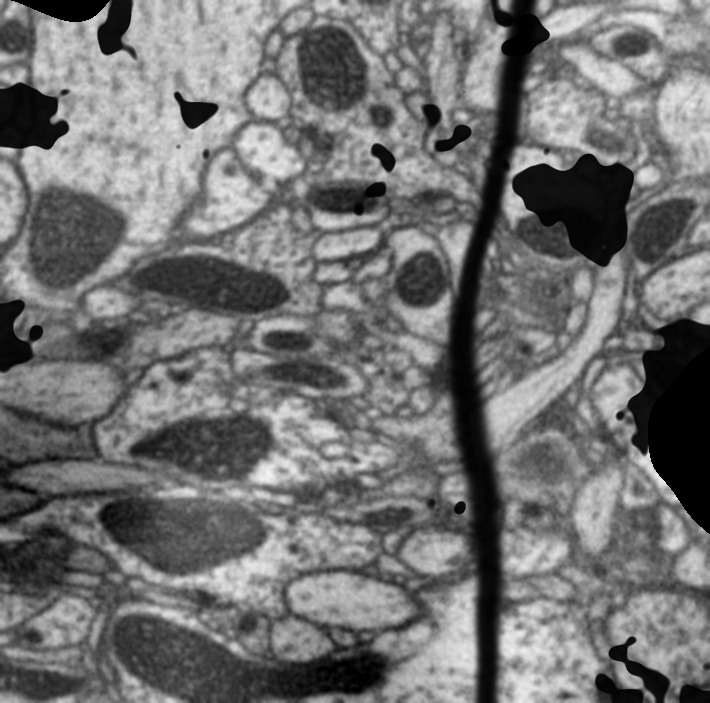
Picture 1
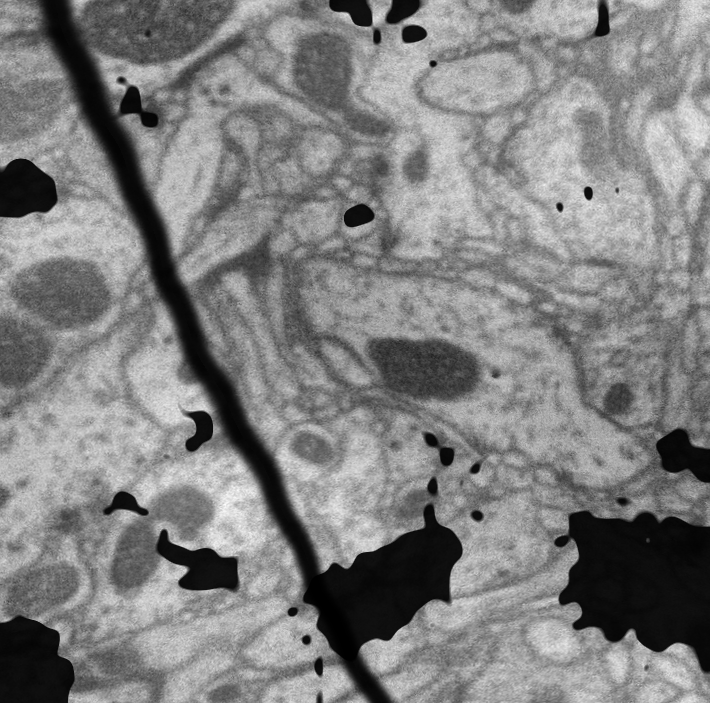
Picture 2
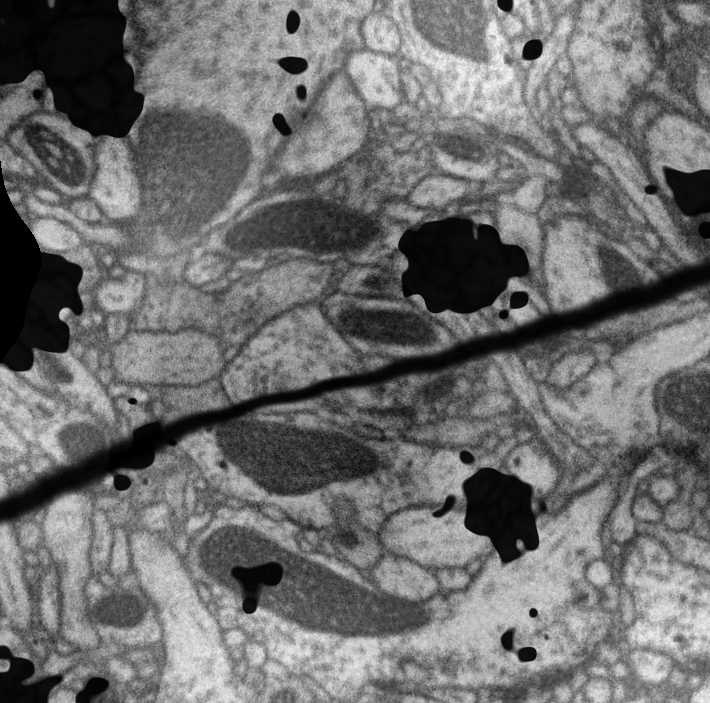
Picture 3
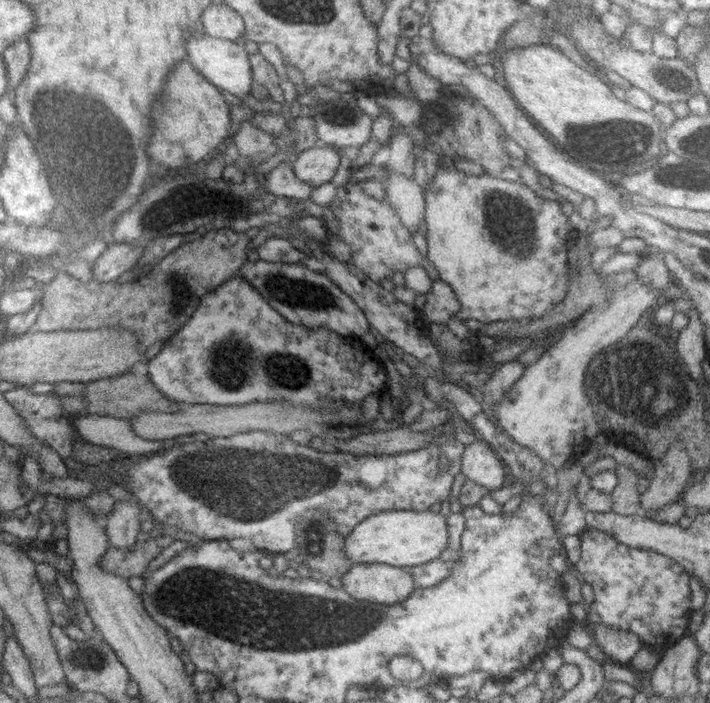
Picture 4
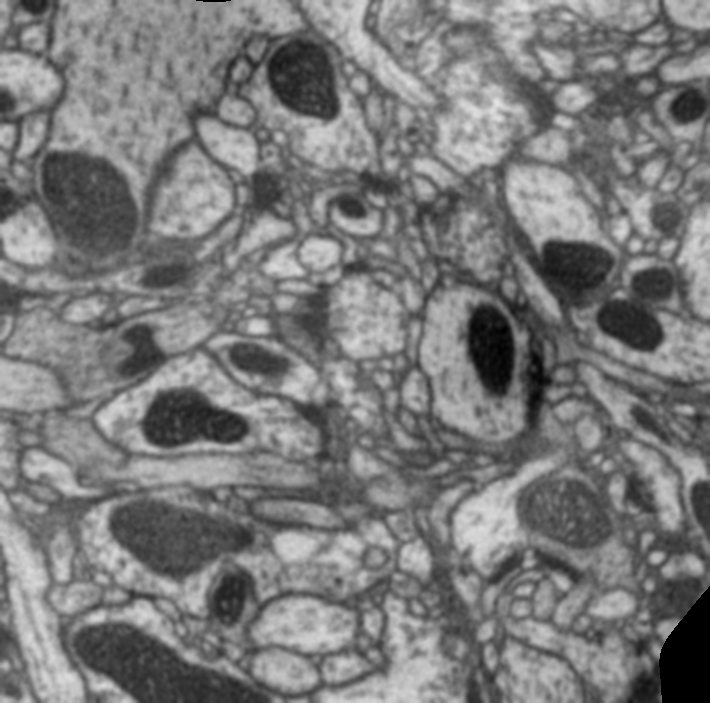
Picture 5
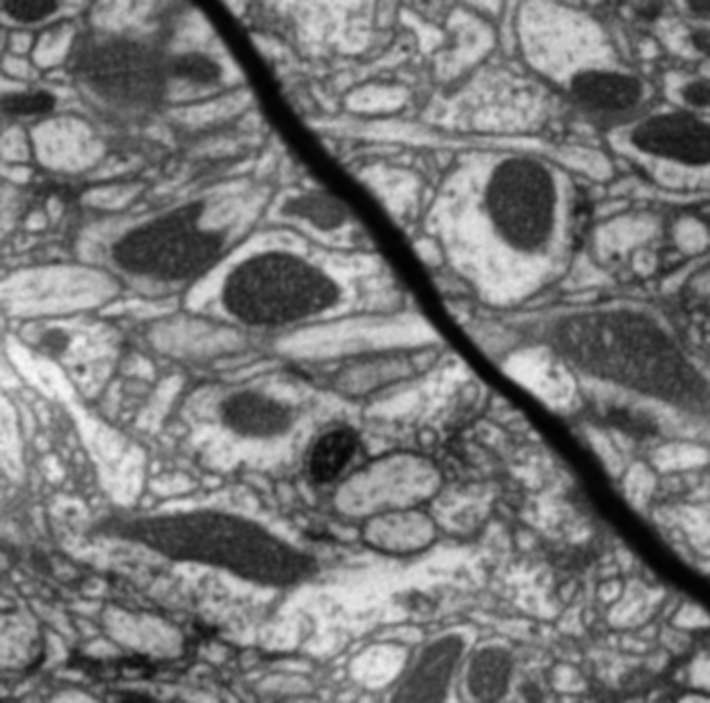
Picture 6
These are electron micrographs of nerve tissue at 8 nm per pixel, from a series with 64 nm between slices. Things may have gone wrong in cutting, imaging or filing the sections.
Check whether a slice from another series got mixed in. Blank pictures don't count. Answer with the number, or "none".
2

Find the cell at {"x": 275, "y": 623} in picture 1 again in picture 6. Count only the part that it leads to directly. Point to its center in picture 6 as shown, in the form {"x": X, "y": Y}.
{"x": 399, "y": 532}

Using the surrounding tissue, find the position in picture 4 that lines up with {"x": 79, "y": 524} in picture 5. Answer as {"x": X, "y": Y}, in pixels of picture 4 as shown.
{"x": 141, "y": 480}

